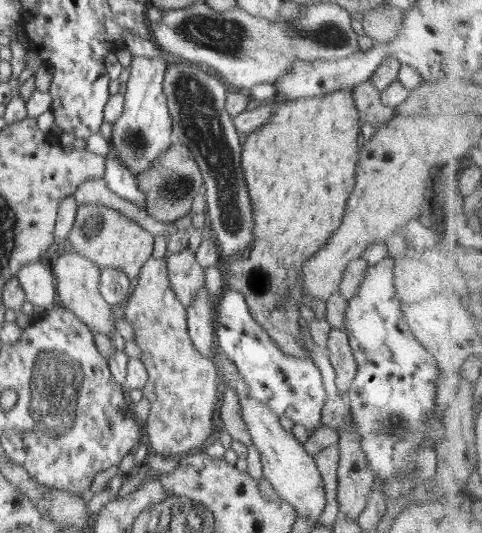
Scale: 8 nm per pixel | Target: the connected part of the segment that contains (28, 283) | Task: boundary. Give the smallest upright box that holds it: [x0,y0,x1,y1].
[16,262,57,309]

